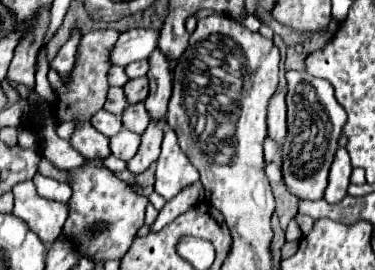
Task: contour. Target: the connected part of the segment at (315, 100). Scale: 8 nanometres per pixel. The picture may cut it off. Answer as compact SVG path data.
M287 72L287 138L281 152L283 184L295 198L317 200L327 188L327 174L347 114L333 96L333 86L307 72Z

